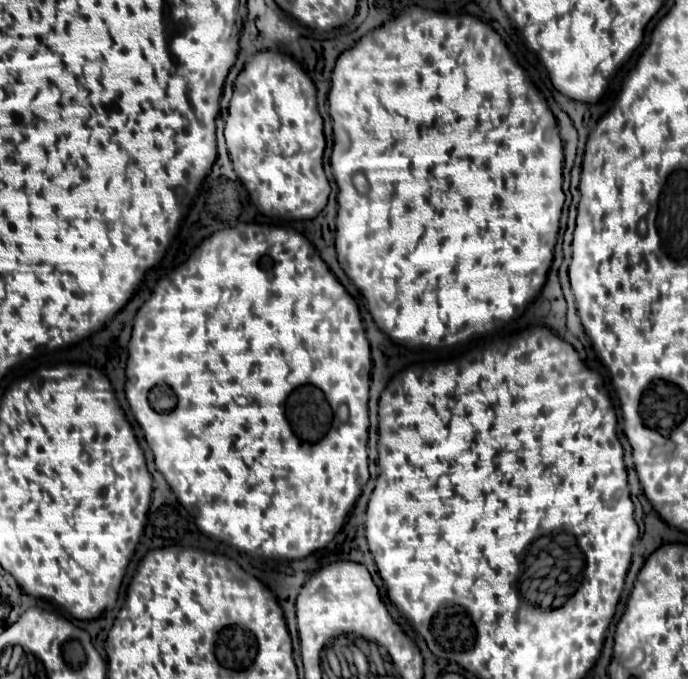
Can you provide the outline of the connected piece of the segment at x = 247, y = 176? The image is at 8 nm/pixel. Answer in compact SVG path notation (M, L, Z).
M263 50L255 54L249 64L245 64L235 80L229 116L225 120L225 140L239 180L265 216L309 220L325 208L331 188L323 170L323 118L315 102L315 84L289 54Z

